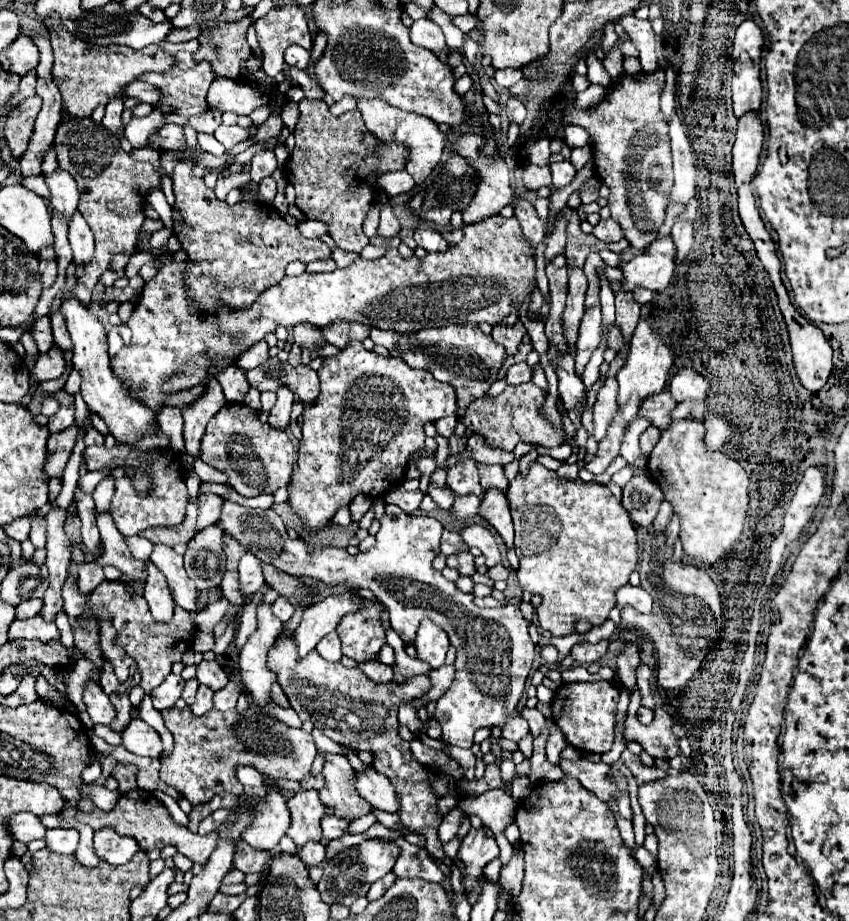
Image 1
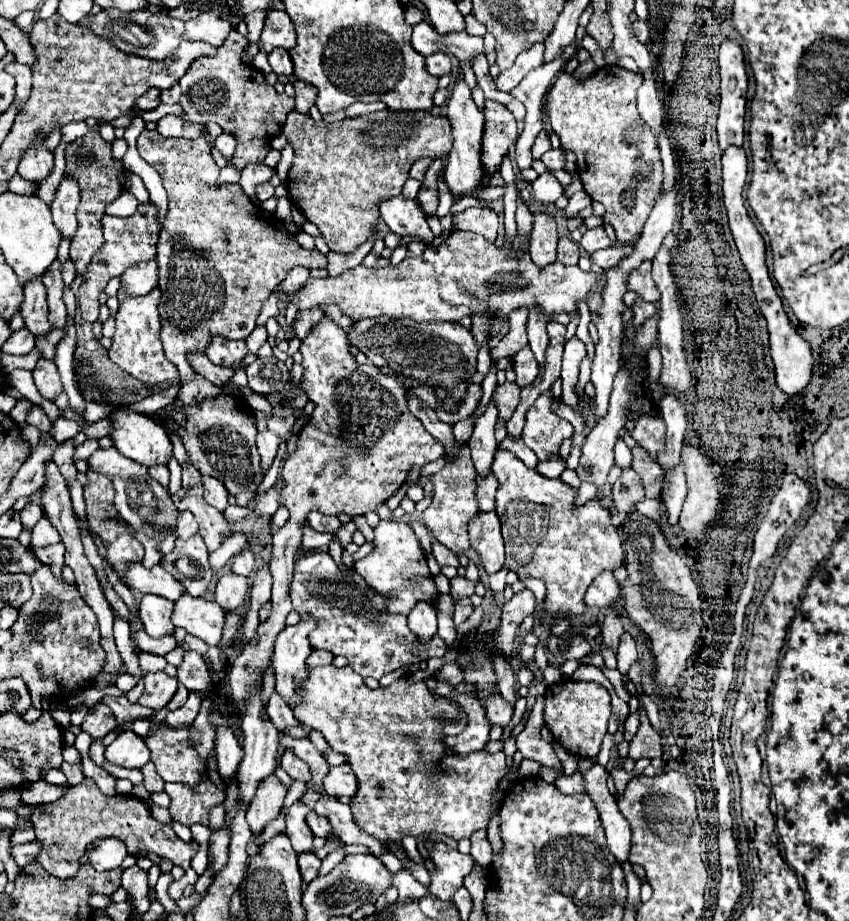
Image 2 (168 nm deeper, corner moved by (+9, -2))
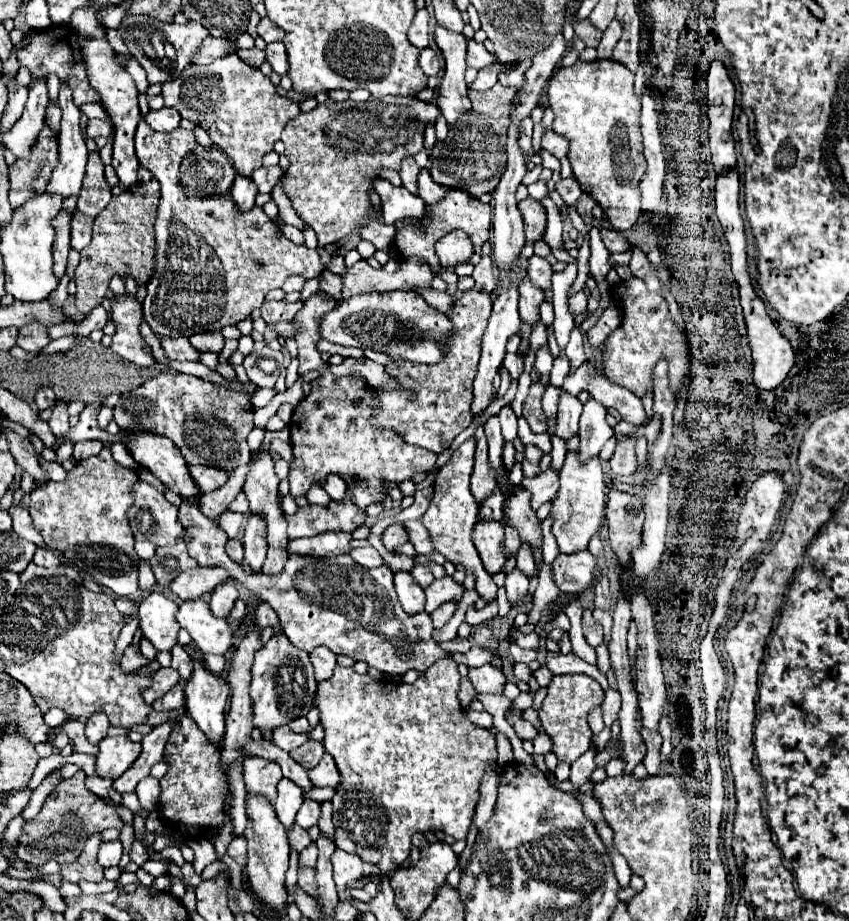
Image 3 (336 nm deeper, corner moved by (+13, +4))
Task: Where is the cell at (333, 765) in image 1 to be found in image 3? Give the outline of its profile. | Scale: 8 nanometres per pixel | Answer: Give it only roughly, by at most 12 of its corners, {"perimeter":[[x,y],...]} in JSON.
{"perimeter":[[287,725],[273,731],[273,743],[287,753],[307,741]]}

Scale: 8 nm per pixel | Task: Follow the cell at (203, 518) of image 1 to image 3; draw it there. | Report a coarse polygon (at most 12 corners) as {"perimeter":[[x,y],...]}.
{"perimeter":[[191,465],[201,493],[211,493],[227,481],[221,469]]}

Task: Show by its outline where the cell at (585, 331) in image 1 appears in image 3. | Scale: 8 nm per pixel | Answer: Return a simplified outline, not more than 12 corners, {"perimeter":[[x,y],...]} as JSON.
{"perimeter":[[561,391],[555,435],[577,435],[581,409],[577,397]]}

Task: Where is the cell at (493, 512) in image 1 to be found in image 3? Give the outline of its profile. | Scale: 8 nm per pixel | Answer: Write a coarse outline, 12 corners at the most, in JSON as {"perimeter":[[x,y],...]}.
{"perimeter":[[479,521],[473,543],[485,571],[501,573],[507,561],[503,525]]}

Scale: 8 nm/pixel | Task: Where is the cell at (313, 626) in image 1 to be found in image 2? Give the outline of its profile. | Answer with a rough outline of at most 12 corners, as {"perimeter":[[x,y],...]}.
{"perimeter":[[317,621],[281,631],[271,657],[275,691],[299,703],[307,679],[309,633]]}

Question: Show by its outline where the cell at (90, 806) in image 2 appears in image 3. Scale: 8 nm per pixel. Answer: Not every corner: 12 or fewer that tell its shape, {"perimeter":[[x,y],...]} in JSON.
{"perimeter":[[61,781],[25,821],[15,853],[27,865],[73,863],[91,833],[121,829],[115,807]]}

